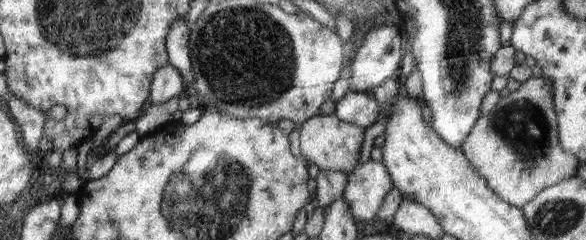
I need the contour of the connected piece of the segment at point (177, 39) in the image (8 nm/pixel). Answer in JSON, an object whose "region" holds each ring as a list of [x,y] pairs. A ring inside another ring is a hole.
{"region":[[[186,16],[176,20],[167,35],[167,53],[170,57],[169,64],[174,66],[178,74],[186,78],[188,82],[194,82],[192,71],[192,55],[190,55],[189,41],[190,28],[188,28]]]}

